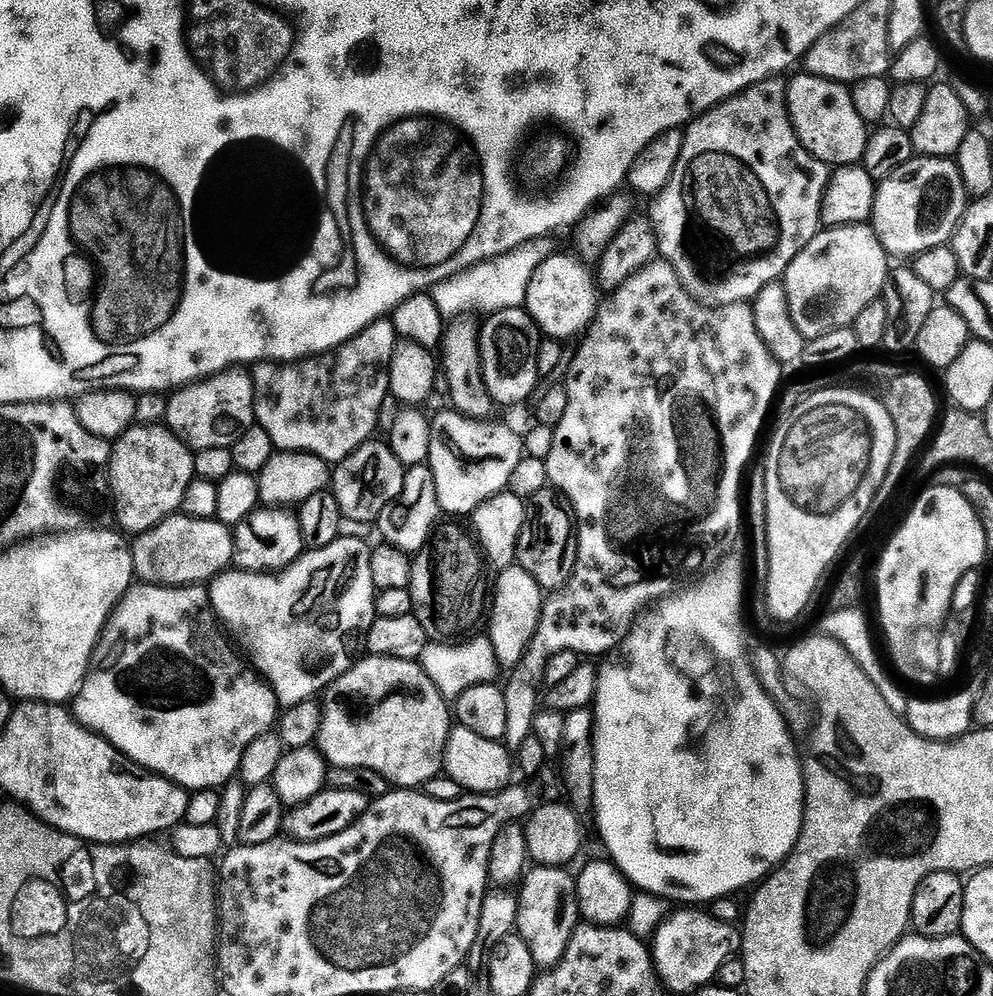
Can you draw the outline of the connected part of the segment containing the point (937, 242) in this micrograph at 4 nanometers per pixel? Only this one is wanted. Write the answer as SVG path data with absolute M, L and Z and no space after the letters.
M929 156L919 162L921 164L917 163L911 169L913 172L909 176L904 176L905 174L889 176L887 180L879 181L876 190L876 202L872 207L870 226L876 232L876 237L882 242L889 257L892 258L896 256L915 258L926 250L948 244L956 233L960 219L968 211L970 197L968 191L964 189L962 174L958 170L955 159Z

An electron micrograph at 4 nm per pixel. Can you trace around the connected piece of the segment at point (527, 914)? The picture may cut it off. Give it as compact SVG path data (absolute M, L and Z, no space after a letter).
M539 865L523 877L523 884L518 891L515 931L526 942L526 946L530 946L537 966L547 970L560 963L570 946L576 925L582 920L580 903L576 897L576 876L563 872L560 866Z

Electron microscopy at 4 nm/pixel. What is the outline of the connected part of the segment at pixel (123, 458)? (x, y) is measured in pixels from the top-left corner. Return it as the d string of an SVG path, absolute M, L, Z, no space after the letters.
M140 422L115 441L110 475L116 495L114 512L120 515L123 531L139 534L158 526L163 517L181 511L184 495L196 476L194 452L163 423Z

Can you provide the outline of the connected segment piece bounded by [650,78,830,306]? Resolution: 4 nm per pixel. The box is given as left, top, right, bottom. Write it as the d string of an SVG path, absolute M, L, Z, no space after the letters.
M773 78L763 84L747 88L739 96L724 102L722 107L698 116L687 125L681 156L674 166L672 177L659 195L655 197L650 219L656 231L656 247L665 260L674 260L673 270L683 282L684 288L697 304L707 305L715 297L712 288L698 282L698 276L682 258L678 250L676 230L686 226L686 208L684 202L690 202L686 194L688 178L702 176L704 192L716 192L716 202L726 204L724 210L716 212L770 212L774 206L780 212L784 226L784 244L786 252L780 250L749 271L748 278L738 278L735 283L723 283L718 295L721 305L733 301L740 306L740 297L748 299L748 293L758 295L770 284L770 278L779 281L787 272L790 262L822 231L824 215L824 193L828 190L830 179L829 165L813 156L792 125L788 113L788 97L785 85Z

